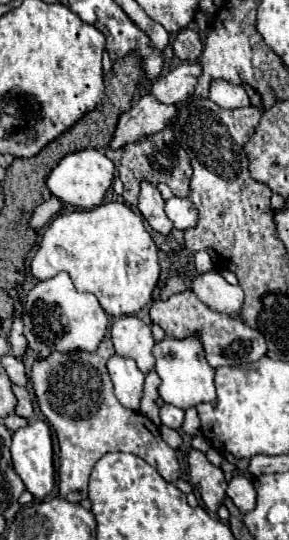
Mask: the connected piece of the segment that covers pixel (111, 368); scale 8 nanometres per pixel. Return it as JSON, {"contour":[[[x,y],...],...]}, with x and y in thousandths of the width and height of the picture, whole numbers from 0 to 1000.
{"contour":[[[394,656],[374,667],[374,693],[388,700],[394,730],[415,741],[415,748],[443,759],[484,763],[498,693],[478,685],[471,670],[450,663],[422,663],[422,659]]]}

